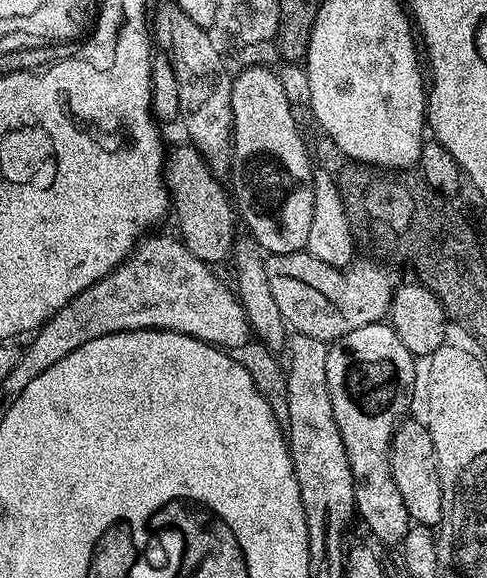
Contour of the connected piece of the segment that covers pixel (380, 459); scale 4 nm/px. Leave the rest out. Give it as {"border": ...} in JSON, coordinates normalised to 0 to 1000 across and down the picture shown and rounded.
{"border":[[[793,555],[723,569],[723,576],[688,587],[674,600],[674,680],[682,687],[682,715],[690,721],[706,777],[715,784],[715,804],[723,811],[731,891],[737,900],[743,896],[752,903],[754,915],[780,938],[809,948],[825,941],[846,908],[838,881],[830,875],[830,860],[821,860],[821,846],[813,846],[813,832],[805,832],[801,765],[809,744],[838,718],[834,709],[842,704],[850,628],[854,618],[834,602],[830,590],[813,583],[807,566]]]}

